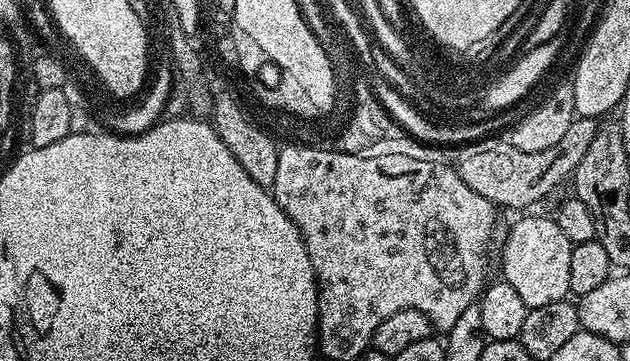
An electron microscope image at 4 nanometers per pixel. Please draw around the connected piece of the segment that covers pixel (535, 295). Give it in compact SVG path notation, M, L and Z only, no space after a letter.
M520 215L516 222L508 229L508 238L504 241L504 250L500 253L500 269L502 279L518 291L522 303L526 303L529 309L546 307L546 303L558 303L569 296L570 287L570 251L573 244L566 239L565 232L558 227L558 223L551 216L528 217L532 215Z

